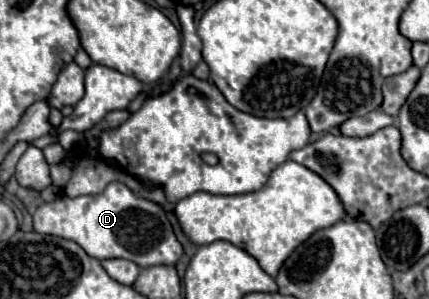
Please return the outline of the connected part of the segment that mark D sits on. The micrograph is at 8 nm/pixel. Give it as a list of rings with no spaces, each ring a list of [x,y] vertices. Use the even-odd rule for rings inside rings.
[[[119,181],[109,183],[101,195],[83,195],[75,199],[61,195],[53,203],[43,203],[33,213],[33,225],[37,233],[75,241],[87,255],[99,261],[127,259],[145,269],[153,265],[175,265],[183,255],[181,243],[175,239],[165,211],[153,201],[135,197]]]

